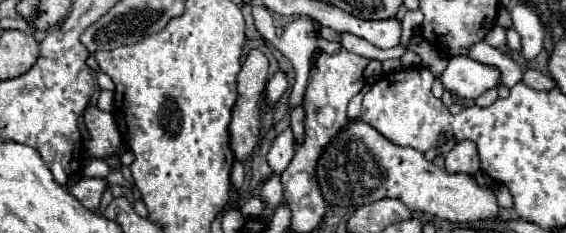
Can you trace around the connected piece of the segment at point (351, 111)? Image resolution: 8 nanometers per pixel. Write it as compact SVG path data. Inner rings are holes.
M368 84L364 86L364 90L362 92L358 92L352 100L350 100L350 104L348 104L348 116L354 120L354 118L360 118L360 106L362 106L362 96L368 92Z

